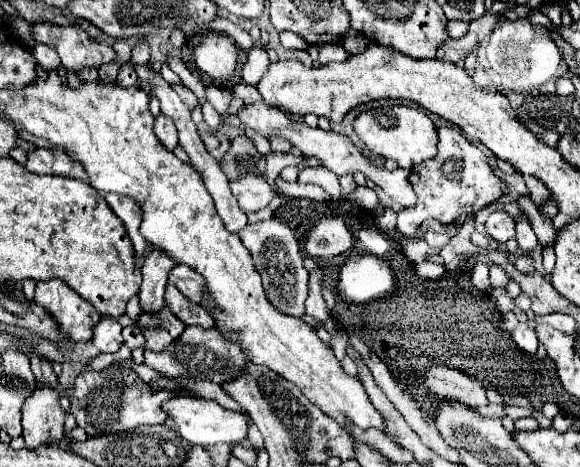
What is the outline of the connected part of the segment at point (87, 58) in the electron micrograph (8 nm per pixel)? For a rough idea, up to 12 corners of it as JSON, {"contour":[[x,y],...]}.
{"contour":[[31,24],[67,70],[109,64],[115,50],[79,26]]}

